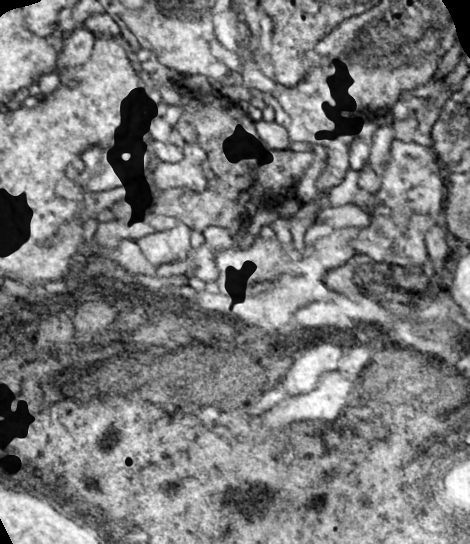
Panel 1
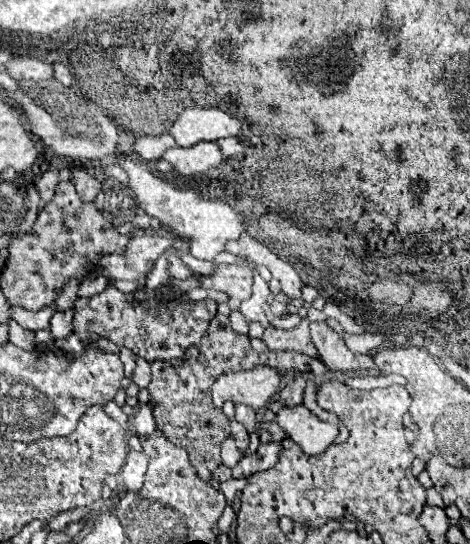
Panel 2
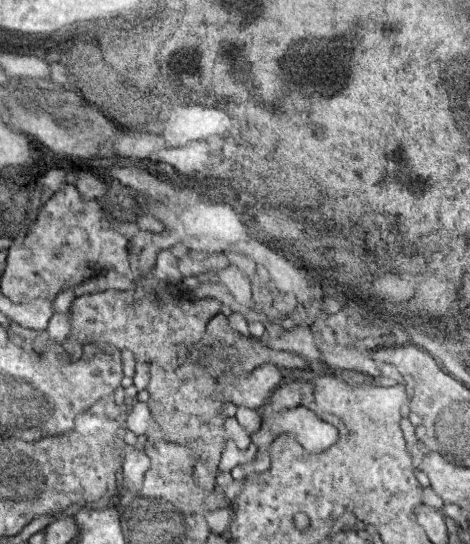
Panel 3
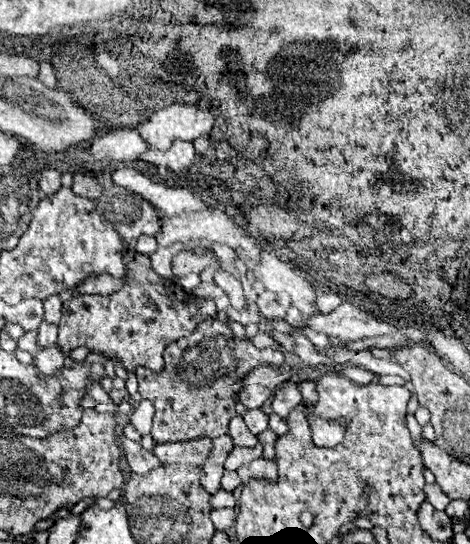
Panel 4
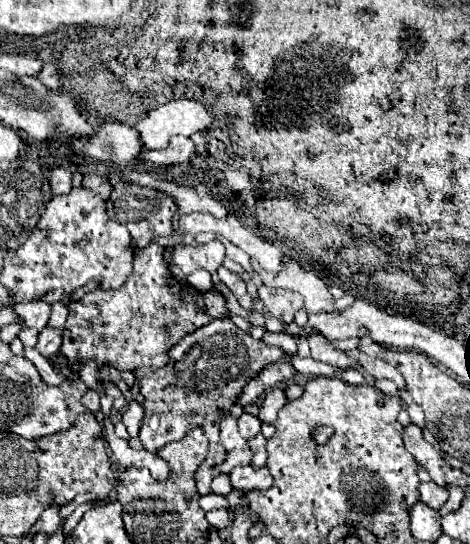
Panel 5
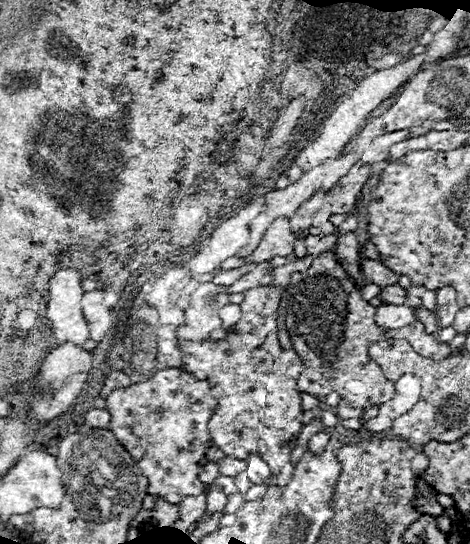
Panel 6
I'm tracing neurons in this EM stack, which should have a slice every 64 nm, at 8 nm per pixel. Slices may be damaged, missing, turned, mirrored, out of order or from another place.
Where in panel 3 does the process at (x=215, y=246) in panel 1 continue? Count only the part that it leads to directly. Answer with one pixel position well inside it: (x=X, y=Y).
(x=238, y=322)

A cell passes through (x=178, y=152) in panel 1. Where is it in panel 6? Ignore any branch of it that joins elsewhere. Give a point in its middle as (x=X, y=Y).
(x=394, y=294)

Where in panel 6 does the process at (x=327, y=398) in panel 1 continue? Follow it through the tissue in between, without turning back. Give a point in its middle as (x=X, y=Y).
(x=69, y=322)

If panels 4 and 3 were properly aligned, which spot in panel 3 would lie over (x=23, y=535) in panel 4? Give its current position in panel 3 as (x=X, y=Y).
(x=16, y=536)

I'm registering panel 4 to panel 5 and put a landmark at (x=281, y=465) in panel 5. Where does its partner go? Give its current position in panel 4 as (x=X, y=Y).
(x=288, y=464)

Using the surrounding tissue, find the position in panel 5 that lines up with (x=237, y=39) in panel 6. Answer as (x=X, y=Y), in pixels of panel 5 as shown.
(x=467, y=209)

